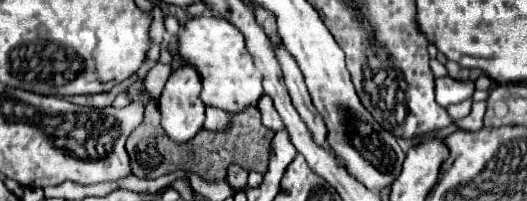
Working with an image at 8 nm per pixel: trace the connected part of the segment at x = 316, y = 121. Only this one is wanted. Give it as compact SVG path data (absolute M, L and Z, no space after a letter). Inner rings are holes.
M283 46L275 48L275 52L277 52L277 58L281 62L281 68L283 68L283 74L285 74L285 84L289 88L293 106L299 112L299 116L303 118L303 122L307 124L307 128L309 128L315 144L319 144L321 148L325 148L329 154L335 156L335 160L341 166L345 166L343 160L335 154L335 150L327 144L327 128L325 128L325 122L323 122L321 114L317 112L317 108L311 102L311 96L307 92L307 86L303 84L303 76L299 76L299 68L295 68L295 60L291 60L289 52L285 52Z

